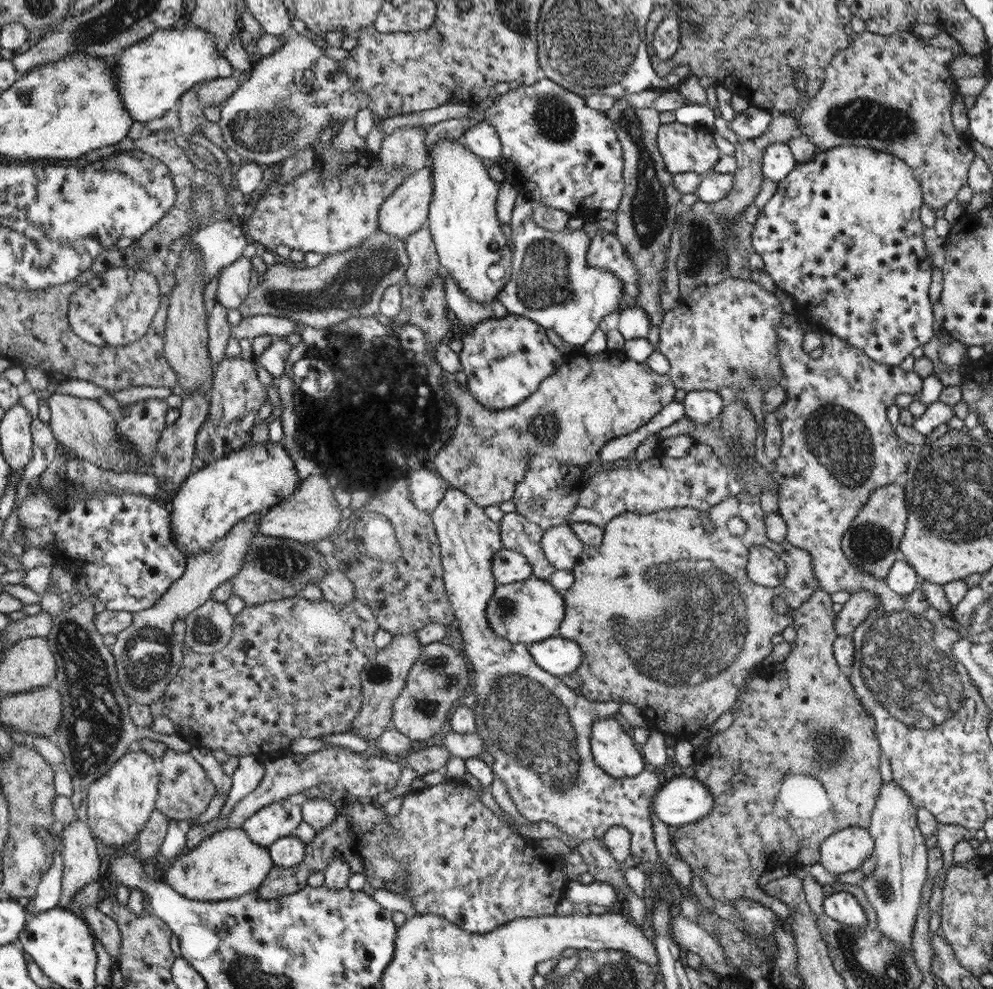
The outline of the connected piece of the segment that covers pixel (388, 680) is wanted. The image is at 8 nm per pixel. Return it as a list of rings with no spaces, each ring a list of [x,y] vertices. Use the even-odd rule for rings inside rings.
[[[415,634],[394,635],[390,644],[379,649],[371,662],[366,664],[362,670],[364,703],[355,720],[355,727],[352,727],[353,734],[375,742],[392,724],[393,702],[404,688],[411,666],[419,659],[422,647]]]

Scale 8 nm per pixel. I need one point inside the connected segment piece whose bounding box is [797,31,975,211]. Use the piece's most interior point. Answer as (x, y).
(893, 94)

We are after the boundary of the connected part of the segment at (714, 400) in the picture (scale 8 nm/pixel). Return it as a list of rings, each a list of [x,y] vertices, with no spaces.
[[[692,390],[686,393],[683,400],[685,416],[692,422],[704,424],[717,419],[723,411],[724,402],[718,391]]]

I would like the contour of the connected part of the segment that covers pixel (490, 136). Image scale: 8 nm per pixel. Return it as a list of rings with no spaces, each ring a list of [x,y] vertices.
[[[482,121],[477,125],[472,125],[465,131],[461,139],[471,152],[474,152],[476,156],[482,156],[484,160],[496,161],[502,156],[502,144],[491,123]]]

